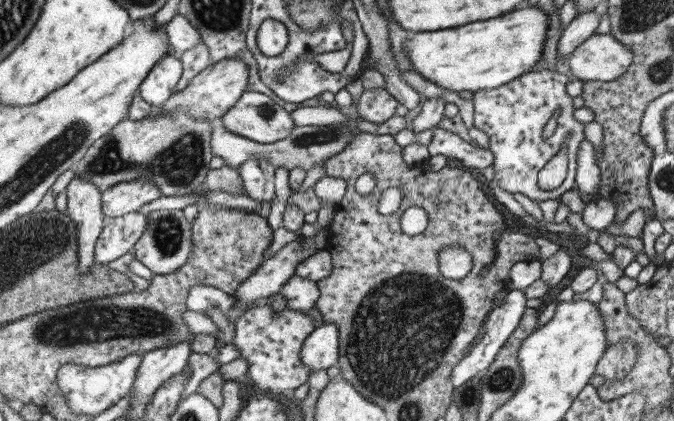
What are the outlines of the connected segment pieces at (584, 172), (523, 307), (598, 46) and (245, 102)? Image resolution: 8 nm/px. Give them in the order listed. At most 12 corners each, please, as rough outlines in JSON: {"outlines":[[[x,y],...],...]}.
{"outlines":[[[585,139],[578,150],[576,188],[595,197],[602,189],[594,146]],[[511,289],[483,323],[484,336],[456,363],[454,390],[483,374],[524,317],[529,298]],[[612,33],[592,34],[569,56],[580,81],[610,82],[632,64]],[[248,90],[218,122],[262,144],[288,137],[290,113]]]}

